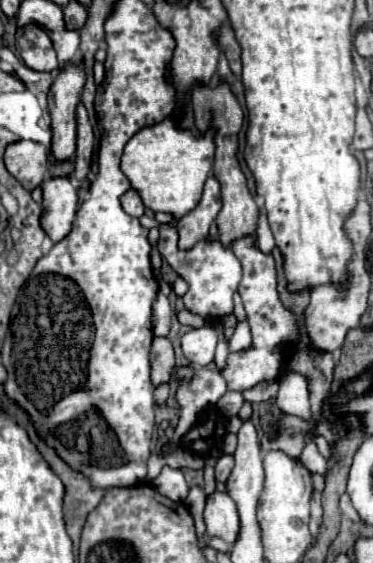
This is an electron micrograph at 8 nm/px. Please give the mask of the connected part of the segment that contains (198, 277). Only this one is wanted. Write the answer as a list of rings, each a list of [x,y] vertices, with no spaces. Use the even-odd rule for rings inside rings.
[[[159,225],[159,253],[169,261],[169,265],[189,283],[189,291],[183,295],[185,307],[191,313],[201,315],[203,319],[221,319],[233,313],[233,293],[241,281],[241,263],[233,255],[231,249],[225,249],[217,239],[201,241],[189,251],[181,251],[177,247],[177,229],[169,225]],[[189,263],[189,265],[185,265]]]

